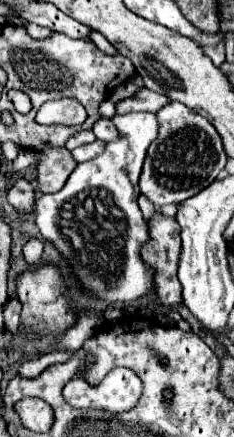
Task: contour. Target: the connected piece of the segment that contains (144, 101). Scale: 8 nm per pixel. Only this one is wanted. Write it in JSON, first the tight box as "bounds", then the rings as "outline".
{"bounds":[116,90,168,114],"outline":[[[140,90],[134,96],[116,102],[116,114],[128,114],[128,112],[158,112],[164,104],[168,104],[168,98],[150,90]]]}

